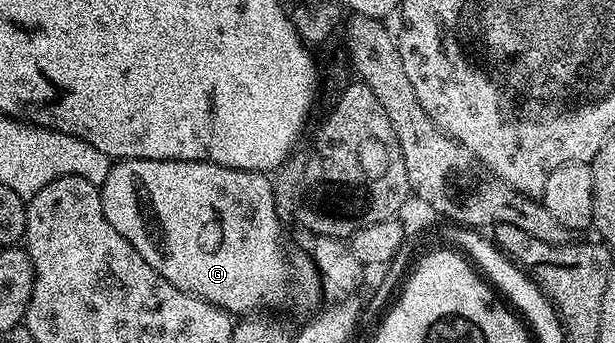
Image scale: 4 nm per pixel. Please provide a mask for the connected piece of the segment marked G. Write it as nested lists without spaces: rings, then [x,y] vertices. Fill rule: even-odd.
[[[118,159],[110,166],[107,173],[107,179],[99,184],[101,192],[101,204],[103,205],[103,217],[119,233],[119,237],[126,239],[132,247],[137,250],[139,257],[155,269],[175,289],[179,289],[188,295],[194,295],[200,299],[205,299],[211,305],[222,307],[234,317],[249,317],[260,307],[277,307],[286,299],[289,303],[294,303],[297,307],[309,307],[317,299],[317,290],[322,290],[323,284],[318,274],[317,267],[314,265],[312,258],[301,251],[297,251],[293,256],[289,256],[289,251],[285,248],[285,239],[281,236],[281,219],[279,209],[275,205],[275,193],[273,184],[268,174],[259,171],[244,171],[243,169],[231,169],[223,165],[214,163],[189,163],[186,159]]]

